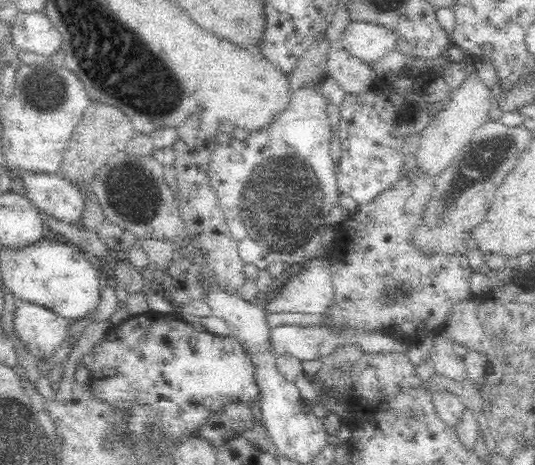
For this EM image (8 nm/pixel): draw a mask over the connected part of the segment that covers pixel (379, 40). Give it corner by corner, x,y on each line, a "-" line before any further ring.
351,22
334,45
372,65
386,53
395,50
395,34
377,24

